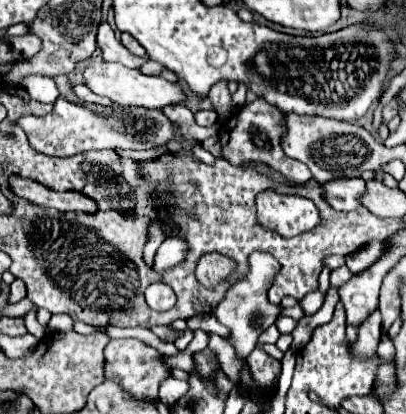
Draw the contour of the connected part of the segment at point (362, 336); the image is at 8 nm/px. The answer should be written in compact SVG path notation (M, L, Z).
M375 311L361 327L359 327L359 337L357 341L351 345L351 351L361 357L361 359L369 359L373 355L377 355L377 345L381 341L381 315L379 311Z

